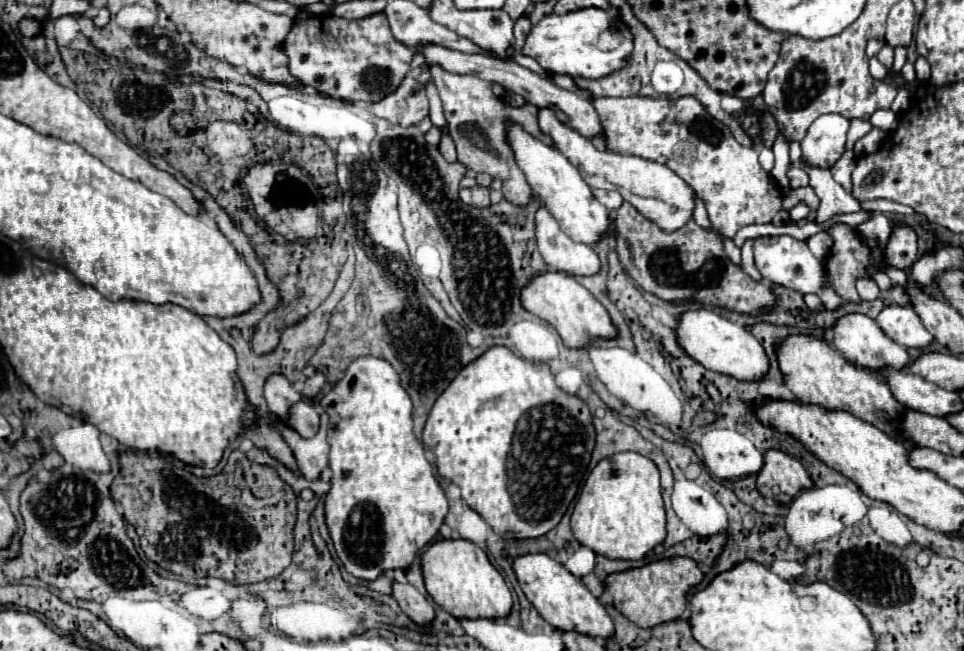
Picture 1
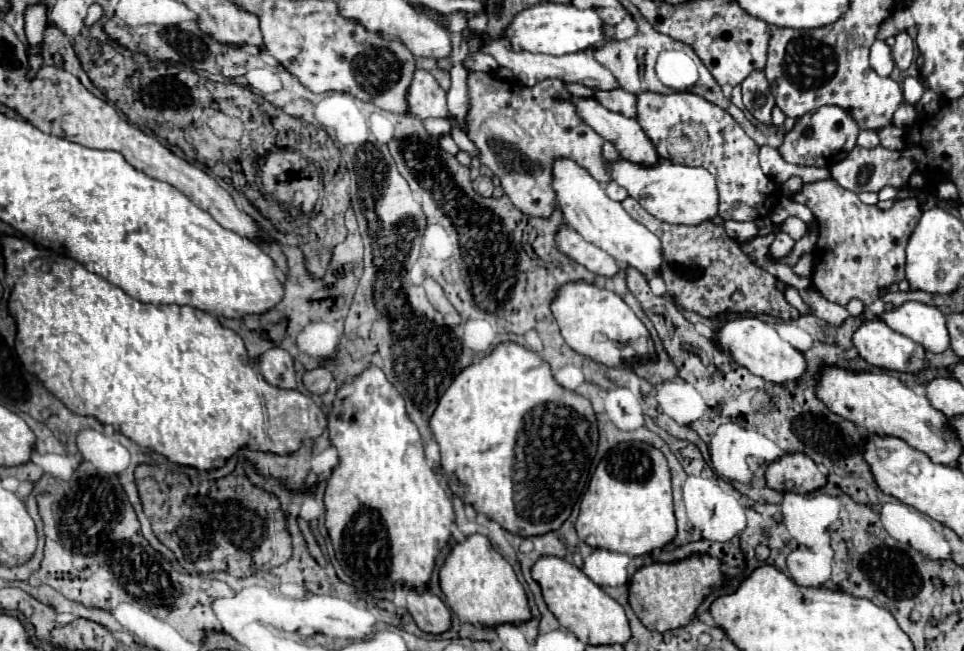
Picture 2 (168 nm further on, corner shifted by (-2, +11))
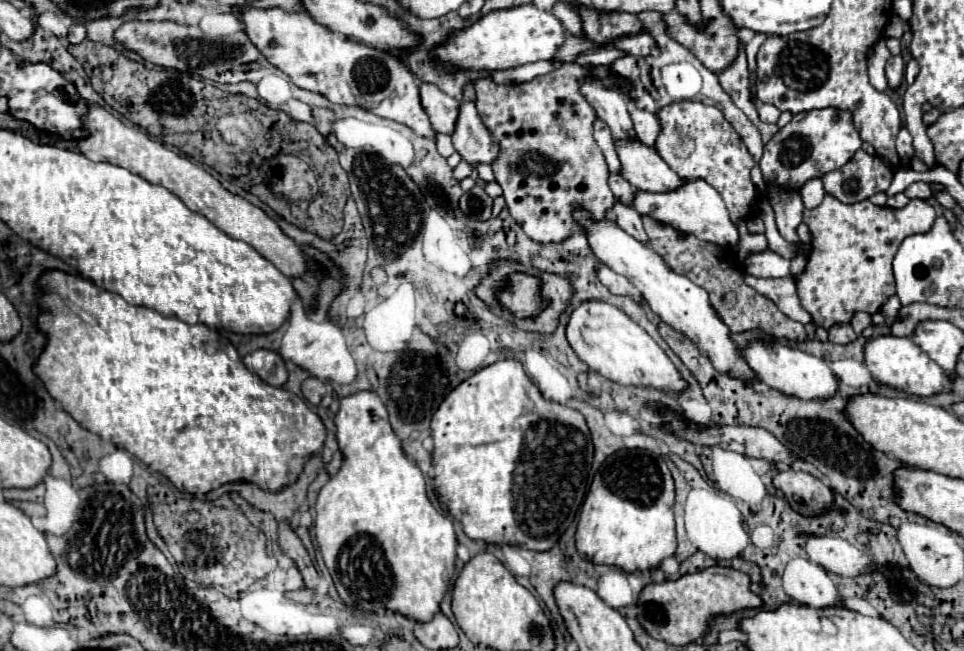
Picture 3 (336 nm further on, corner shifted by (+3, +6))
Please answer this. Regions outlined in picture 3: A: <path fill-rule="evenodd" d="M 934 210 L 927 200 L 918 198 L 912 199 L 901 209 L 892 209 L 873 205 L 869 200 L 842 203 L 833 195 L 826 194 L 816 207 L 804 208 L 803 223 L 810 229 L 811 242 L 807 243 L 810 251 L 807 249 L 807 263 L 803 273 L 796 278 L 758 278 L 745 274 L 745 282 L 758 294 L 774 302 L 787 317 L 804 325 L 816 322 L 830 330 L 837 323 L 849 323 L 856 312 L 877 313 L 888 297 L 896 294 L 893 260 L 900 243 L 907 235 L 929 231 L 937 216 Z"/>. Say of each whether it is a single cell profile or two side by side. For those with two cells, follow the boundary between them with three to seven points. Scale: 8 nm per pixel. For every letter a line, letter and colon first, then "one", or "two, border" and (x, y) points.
A: two, border (795, 278), (799, 303), (813, 321)

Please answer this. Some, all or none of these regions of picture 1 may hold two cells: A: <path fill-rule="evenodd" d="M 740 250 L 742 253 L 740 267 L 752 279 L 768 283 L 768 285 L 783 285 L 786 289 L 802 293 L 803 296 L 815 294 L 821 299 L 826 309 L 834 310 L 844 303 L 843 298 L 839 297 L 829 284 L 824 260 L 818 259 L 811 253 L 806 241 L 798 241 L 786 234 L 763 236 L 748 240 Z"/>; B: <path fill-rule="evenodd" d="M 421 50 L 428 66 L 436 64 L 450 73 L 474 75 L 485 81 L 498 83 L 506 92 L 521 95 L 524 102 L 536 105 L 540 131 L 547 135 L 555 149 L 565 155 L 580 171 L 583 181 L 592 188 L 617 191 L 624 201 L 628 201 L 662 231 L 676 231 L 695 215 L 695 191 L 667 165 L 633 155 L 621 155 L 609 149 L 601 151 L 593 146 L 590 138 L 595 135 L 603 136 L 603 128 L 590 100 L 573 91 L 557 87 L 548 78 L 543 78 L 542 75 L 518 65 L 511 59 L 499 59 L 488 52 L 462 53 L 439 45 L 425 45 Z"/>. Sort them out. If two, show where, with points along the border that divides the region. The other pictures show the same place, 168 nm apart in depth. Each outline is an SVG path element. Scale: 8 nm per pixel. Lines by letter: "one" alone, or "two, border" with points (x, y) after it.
A: two, border (752, 239), (753, 261), (756, 269), (765, 281)
B: two, border (538, 108), (549, 107), (560, 120), (589, 138)

